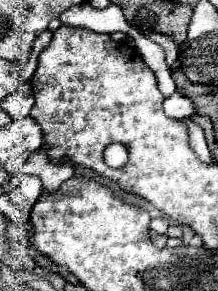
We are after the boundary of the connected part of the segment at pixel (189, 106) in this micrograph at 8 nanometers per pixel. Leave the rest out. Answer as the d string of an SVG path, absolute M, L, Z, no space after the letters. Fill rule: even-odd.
M175 91L173 95L169 95L163 103L165 113L173 119L191 119L195 115L195 105L189 97L185 97L183 93Z

